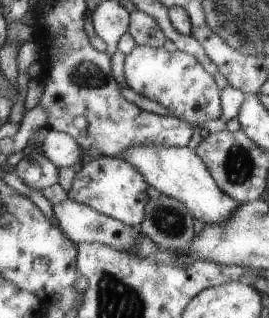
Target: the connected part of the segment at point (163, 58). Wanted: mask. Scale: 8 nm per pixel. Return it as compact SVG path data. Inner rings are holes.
M138 45L125 60L125 75L130 87L166 107L172 114L192 125L224 119L223 90L204 64L193 56L166 48Z

